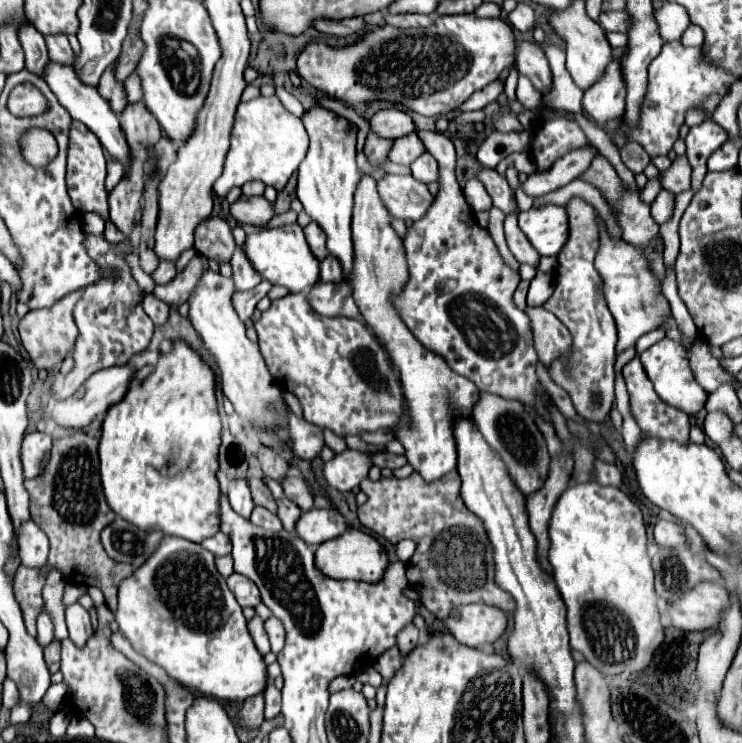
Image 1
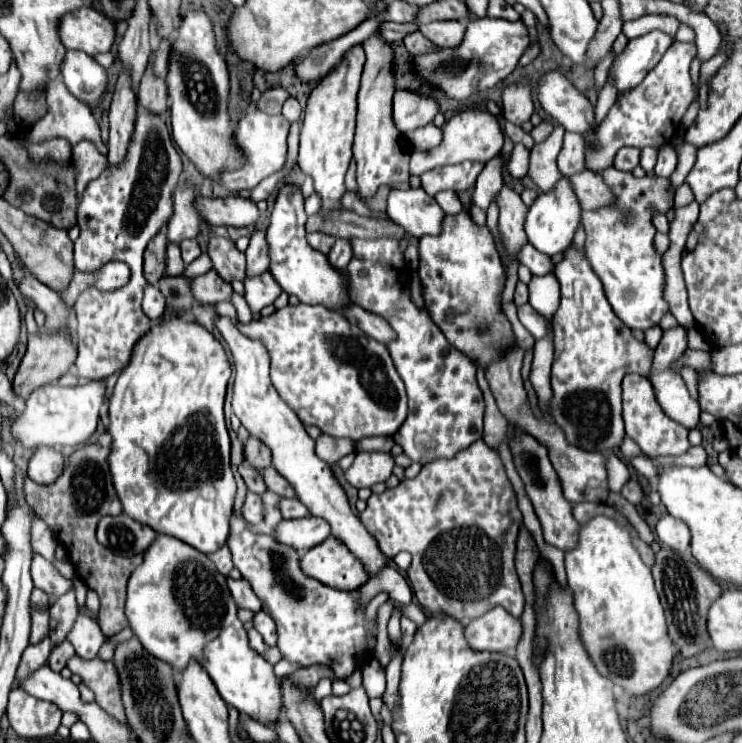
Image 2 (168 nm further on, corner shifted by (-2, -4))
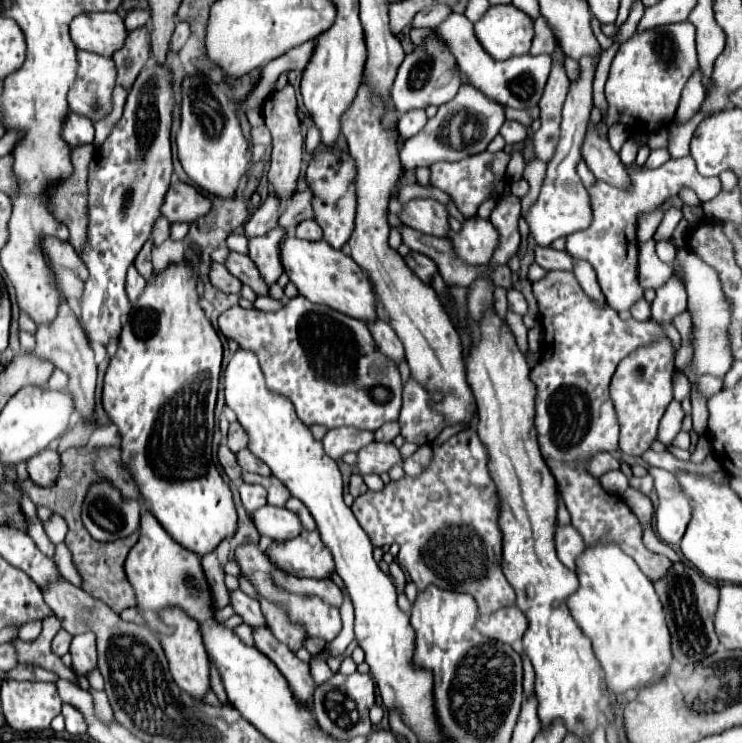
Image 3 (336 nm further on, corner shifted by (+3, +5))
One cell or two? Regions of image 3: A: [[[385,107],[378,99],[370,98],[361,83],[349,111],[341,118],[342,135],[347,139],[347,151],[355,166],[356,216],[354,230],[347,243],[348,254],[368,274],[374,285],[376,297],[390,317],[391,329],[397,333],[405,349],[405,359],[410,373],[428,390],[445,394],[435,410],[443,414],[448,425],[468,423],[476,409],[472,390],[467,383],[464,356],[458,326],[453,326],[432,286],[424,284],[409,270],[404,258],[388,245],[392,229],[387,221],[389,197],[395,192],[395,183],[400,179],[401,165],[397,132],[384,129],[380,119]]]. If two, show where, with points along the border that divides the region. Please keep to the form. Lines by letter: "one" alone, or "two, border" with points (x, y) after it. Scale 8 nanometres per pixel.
A: one

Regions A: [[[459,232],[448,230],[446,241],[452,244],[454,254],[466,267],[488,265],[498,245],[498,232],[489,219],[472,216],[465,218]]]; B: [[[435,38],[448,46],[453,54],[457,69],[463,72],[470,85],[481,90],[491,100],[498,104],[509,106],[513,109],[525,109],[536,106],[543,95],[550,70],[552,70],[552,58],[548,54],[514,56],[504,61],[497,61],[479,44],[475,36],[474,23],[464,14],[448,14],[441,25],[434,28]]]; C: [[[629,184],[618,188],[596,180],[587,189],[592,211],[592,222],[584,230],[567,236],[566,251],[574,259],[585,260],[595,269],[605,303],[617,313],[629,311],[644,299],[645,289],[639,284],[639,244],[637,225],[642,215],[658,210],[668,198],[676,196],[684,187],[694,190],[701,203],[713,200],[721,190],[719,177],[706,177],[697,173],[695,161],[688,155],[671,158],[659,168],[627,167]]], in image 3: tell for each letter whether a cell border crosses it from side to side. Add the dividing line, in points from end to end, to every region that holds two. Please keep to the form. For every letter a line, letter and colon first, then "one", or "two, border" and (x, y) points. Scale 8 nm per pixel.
A: one
B: one
C: one

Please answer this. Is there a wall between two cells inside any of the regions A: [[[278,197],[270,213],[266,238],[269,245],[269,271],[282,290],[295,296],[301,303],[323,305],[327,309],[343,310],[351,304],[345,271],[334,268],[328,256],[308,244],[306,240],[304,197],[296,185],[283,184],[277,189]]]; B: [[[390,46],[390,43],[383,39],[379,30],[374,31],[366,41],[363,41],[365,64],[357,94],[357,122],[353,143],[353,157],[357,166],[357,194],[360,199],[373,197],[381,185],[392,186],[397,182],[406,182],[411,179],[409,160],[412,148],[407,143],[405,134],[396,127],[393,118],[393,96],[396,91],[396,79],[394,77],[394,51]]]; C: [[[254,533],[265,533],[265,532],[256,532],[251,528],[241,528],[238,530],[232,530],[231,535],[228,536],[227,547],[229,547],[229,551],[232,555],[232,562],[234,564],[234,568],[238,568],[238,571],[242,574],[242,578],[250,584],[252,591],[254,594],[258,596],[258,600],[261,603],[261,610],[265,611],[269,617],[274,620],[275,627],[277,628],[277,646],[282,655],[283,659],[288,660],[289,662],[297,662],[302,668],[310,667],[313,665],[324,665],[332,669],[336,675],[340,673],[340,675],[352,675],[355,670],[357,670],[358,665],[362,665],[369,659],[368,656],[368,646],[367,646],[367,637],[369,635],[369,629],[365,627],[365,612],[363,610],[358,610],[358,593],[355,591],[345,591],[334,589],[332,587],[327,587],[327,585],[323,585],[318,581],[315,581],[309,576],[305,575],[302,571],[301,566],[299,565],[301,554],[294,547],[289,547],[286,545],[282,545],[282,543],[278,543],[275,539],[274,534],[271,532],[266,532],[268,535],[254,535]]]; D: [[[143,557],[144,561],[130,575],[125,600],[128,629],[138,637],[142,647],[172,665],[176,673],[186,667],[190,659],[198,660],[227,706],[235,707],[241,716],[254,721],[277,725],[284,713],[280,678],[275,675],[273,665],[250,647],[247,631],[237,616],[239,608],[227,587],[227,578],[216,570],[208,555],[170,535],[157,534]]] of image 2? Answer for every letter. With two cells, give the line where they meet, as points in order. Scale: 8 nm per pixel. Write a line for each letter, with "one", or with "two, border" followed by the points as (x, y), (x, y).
A: one
B: one
C: one
D: one

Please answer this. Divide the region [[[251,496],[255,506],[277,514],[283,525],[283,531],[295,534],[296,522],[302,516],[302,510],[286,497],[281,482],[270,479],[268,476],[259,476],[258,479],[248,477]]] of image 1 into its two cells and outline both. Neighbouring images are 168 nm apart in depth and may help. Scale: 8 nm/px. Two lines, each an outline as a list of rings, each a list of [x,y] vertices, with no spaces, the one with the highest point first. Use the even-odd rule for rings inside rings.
[[[250,476],[248,482],[255,506],[264,507],[265,510],[272,512],[272,514],[277,514],[278,506],[272,498],[270,490],[265,486],[262,476],[259,476],[258,479],[252,479],[252,476]]]
[[[262,476],[262,478],[278,506],[277,517],[282,522],[283,531],[295,534],[296,522],[302,516],[302,510],[286,497],[281,482],[272,480],[268,476]]]

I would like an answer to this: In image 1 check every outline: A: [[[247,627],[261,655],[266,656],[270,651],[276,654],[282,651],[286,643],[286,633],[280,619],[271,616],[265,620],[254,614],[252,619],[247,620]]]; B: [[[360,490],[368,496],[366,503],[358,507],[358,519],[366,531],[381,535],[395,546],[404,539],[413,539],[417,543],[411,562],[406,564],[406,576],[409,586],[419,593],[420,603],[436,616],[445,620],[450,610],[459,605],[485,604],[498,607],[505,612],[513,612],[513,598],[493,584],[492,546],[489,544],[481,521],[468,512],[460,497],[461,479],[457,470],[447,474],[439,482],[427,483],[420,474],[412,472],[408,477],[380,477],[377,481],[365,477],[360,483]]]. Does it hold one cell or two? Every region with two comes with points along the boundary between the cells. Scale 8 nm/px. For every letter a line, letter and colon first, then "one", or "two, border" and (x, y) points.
A: two, border (265, 620), (263, 626), (271, 650)
B: one

